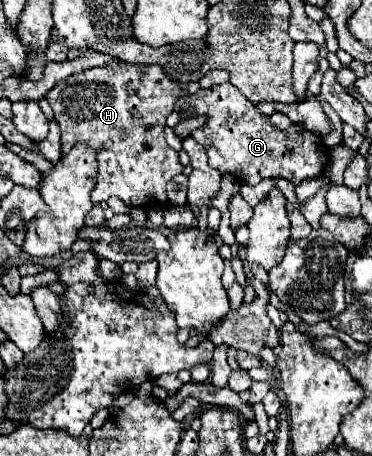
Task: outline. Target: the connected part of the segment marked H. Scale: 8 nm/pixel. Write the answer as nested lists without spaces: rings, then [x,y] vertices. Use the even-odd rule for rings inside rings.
[[[112,62],[106,66],[94,66],[78,74],[60,80],[46,96],[54,118],[62,130],[62,154],[70,152],[74,144],[86,144],[98,152],[98,184],[92,192],[92,202],[102,204],[116,196],[126,206],[134,208],[166,208],[166,184],[184,170],[178,160],[178,152],[164,144],[164,120],[174,110],[180,98],[180,86],[170,80],[160,66],[138,66],[126,62]]]

